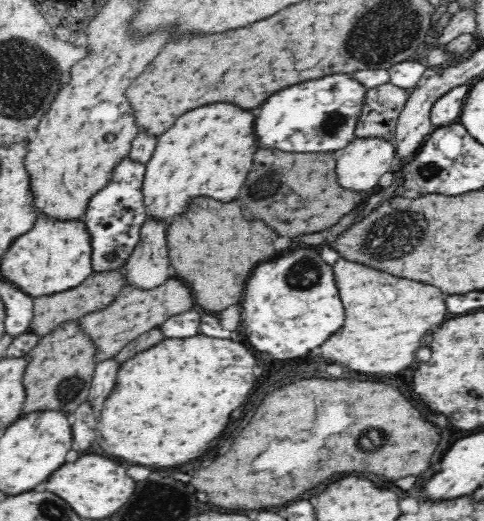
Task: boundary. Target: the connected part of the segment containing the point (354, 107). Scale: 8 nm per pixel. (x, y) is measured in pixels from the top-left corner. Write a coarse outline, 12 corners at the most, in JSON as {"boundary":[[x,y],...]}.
{"boundary":[[337,73],[273,94],[261,148],[333,152],[355,137],[369,88]]}

